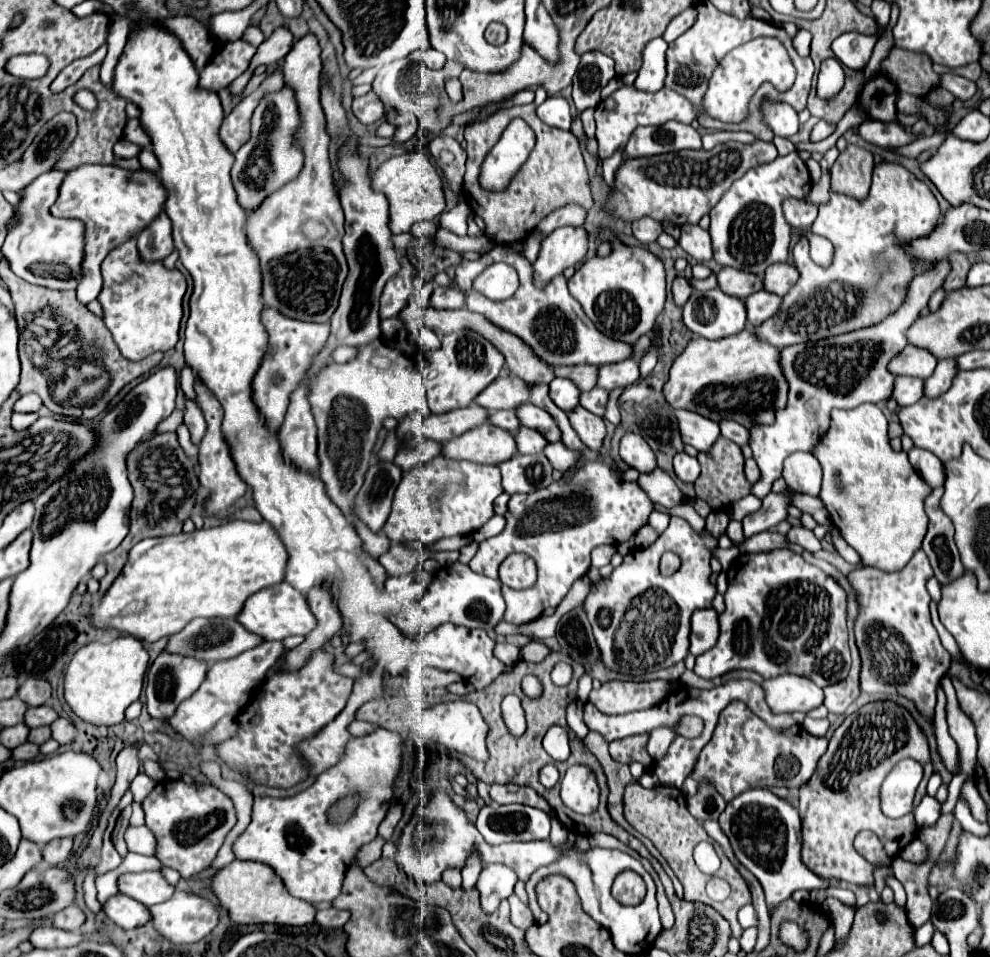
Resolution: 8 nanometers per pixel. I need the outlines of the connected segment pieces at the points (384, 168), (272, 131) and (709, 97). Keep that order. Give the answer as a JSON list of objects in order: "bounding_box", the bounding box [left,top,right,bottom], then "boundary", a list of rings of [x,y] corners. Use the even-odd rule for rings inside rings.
[{"bounding_box":[371,151,445,233],"boundary":[[[413,151],[383,161],[373,171],[371,181],[373,181],[373,189],[383,193],[389,201],[389,229],[393,233],[411,231],[411,227],[417,221],[433,221],[445,209],[441,177],[425,153]]]},{"bounding_box":[231,87,303,211],"boundary":[[[283,87],[279,93],[265,95],[265,99],[259,103],[251,119],[251,141],[237,151],[235,163],[231,167],[231,181],[237,191],[237,199],[247,211],[257,207],[257,203],[261,203],[269,191],[293,181],[303,169],[301,149],[293,145],[293,133],[301,119],[295,97],[287,89],[289,87]]]},{"bounding_box":[705,37,795,123],"boundary":[[[759,37],[733,49],[721,61],[707,89],[705,109],[719,121],[743,123],[749,115],[749,101],[763,83],[771,83],[777,91],[787,91],[791,89],[793,81],[795,81],[795,67],[783,43],[775,37]]]}]

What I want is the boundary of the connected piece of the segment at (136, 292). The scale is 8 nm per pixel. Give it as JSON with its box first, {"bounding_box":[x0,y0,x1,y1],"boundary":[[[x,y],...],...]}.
{"bounding_box":[97,239,187,361],"boundary":[[[127,239],[115,247],[101,265],[103,289],[97,301],[103,307],[103,321],[113,335],[121,355],[129,361],[141,361],[155,351],[169,351],[179,339],[179,321],[183,315],[183,295],[187,281],[181,271],[167,269],[163,261],[143,261],[137,239]]]}

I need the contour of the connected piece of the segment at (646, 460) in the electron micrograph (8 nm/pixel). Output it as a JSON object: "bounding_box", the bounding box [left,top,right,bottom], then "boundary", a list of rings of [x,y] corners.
{"bounding_box":[619,433,655,473],"boundary":[[[625,433],[619,445],[619,455],[629,467],[641,473],[649,473],[651,467],[655,467],[655,453],[645,443],[645,439],[641,439],[641,435]]]}

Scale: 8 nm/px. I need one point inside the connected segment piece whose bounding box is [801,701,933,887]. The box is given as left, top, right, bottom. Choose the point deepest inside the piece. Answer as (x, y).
(844, 793)

